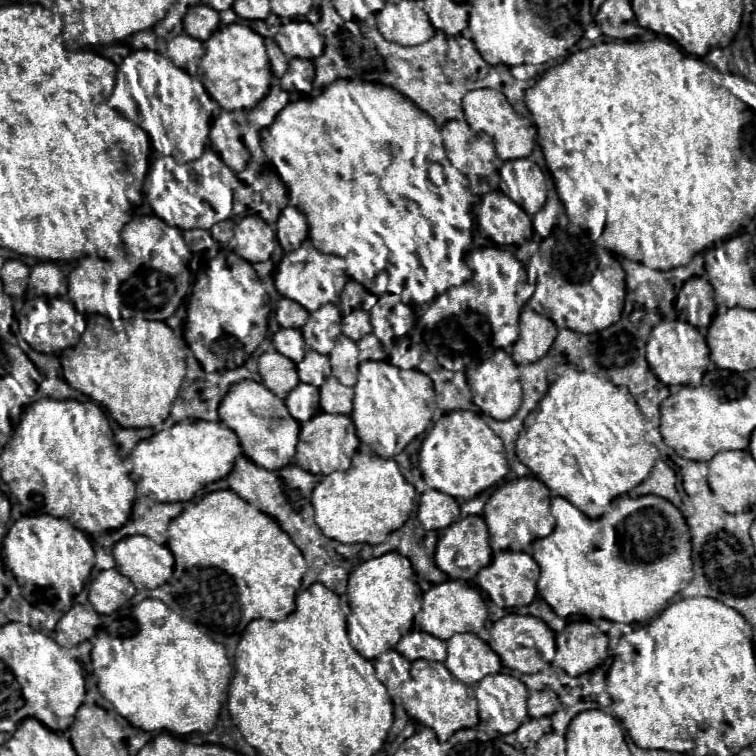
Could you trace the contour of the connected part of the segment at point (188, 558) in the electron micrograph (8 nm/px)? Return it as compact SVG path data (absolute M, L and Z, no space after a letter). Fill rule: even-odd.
M215 490L197 502L189 502L185 510L169 522L169 550L175 556L175 572L171 578L173 600L183 620L195 624L203 632L243 634L255 618L283 620L295 610L295 594L307 572L307 562L293 538L267 514L241 500L231 490Z

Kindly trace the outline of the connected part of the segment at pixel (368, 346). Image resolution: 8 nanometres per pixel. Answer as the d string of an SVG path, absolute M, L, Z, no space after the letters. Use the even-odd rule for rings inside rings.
M367 334L357 344L361 350L361 354L359 354L361 362L365 362L365 360L387 360L387 350L383 348L383 344L373 334Z

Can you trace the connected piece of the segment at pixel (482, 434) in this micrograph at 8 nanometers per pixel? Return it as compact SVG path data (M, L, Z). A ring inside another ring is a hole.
M447 412L435 420L425 434L419 452L419 470L427 488L451 494L453 498L475 498L507 476L509 464L501 438L473 412Z

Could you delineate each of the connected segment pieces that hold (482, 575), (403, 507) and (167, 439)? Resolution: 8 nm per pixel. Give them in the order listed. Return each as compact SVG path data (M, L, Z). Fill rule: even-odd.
M503 552L479 572L479 586L497 606L515 608L533 602L537 576L539 568L527 552Z
M357 452L347 472L343 470L331 472L329 476L321 478L315 484L311 494L311 504L315 508L315 522L327 538L339 540L343 544L381 544L391 532L399 530L407 522L415 506L415 488L409 482L405 482L395 460L385 460L385 458L379 458L377 454L367 456Z
M183 420L135 446L130 477L135 482L137 494L153 502L188 502L199 496L209 482L227 476L235 466L235 458L241 454L239 440L225 424Z

